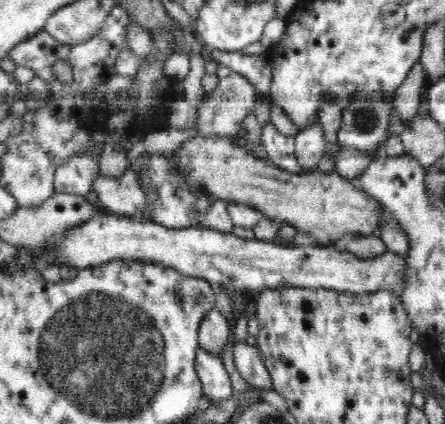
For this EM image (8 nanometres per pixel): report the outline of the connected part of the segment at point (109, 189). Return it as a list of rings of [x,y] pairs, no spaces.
[[[125,170],[119,176],[119,180],[97,174],[91,190],[96,192],[98,202],[101,202],[107,212],[138,217],[138,212],[148,205],[146,204],[146,194],[139,184],[136,172]]]

